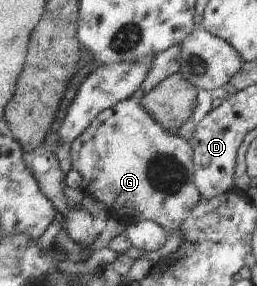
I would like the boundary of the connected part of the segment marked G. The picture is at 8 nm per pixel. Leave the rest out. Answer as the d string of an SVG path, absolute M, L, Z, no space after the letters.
M129 98L128 100L114 105L114 107L109 108L107 111L102 111L102 113L94 119L90 127L84 131L84 134L71 144L70 148L71 168L78 171L84 179L82 192L87 196L103 201L109 207L109 213L111 215L113 214L114 217L118 217L118 219L122 219L122 221L126 223L132 223L137 220L151 220L158 223L170 233L178 230L183 225L187 216L196 208L196 205L200 202L202 197L199 188L195 185L195 151L192 145L188 140L184 139L184 137L168 133L167 129L162 128L162 125L159 125L154 120L154 117L143 109L142 105L140 105L140 101L138 102L136 99Z

